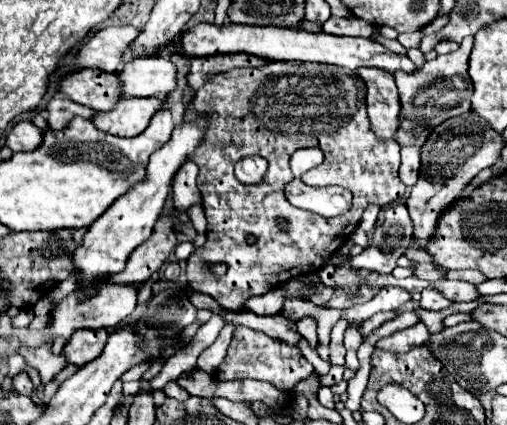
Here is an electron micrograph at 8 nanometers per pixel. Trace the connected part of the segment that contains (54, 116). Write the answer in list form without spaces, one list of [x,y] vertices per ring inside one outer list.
[[[53,97],[47,105],[47,127],[49,129],[61,129],[63,125],[67,125],[67,121],[75,115],[87,117],[91,119],[95,115],[93,109],[87,109],[71,99],[61,99],[61,97]]]

